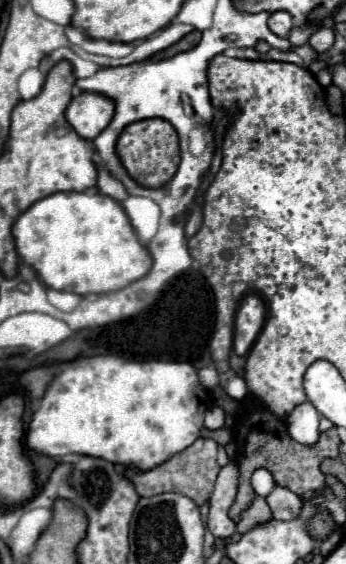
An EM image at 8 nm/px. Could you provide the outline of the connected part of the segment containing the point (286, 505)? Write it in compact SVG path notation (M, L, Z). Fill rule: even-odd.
M275 486L271 490L271 494L267 496L267 504L277 520L291 520L301 510L301 498L283 486Z

